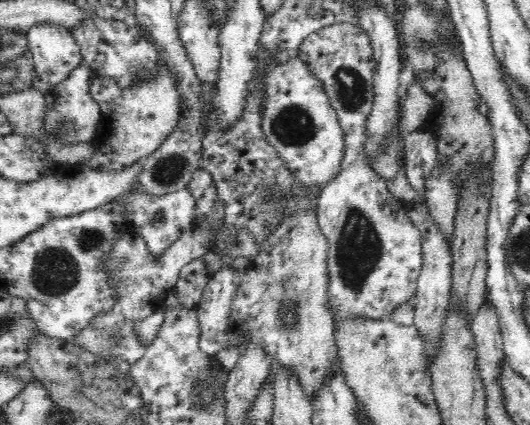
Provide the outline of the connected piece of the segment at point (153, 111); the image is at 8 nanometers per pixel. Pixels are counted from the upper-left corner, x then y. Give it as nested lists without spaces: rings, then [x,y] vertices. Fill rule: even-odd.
[[[138,23],[138,27],[141,28],[140,32],[145,38],[148,38],[149,42],[153,43],[154,48],[158,52],[157,76],[151,78],[151,80],[145,80],[145,82],[135,82],[130,87],[121,87],[117,80],[108,78],[99,71],[93,71],[90,83],[90,95],[93,100],[96,100],[100,106],[101,121],[99,124],[99,131],[95,138],[92,140],[92,145],[95,147],[95,154],[89,158],[87,164],[83,164],[78,168],[89,167],[89,169],[101,169],[116,171],[131,166],[134,162],[137,162],[140,158],[148,157],[156,150],[159,150],[159,146],[165,142],[165,138],[169,138],[169,134],[175,130],[177,122],[179,122],[181,114],[181,93],[177,90],[176,77],[170,72],[169,66],[165,62],[165,56],[163,56],[163,47],[159,43],[155,43],[153,35],[142,28],[141,23]]]

